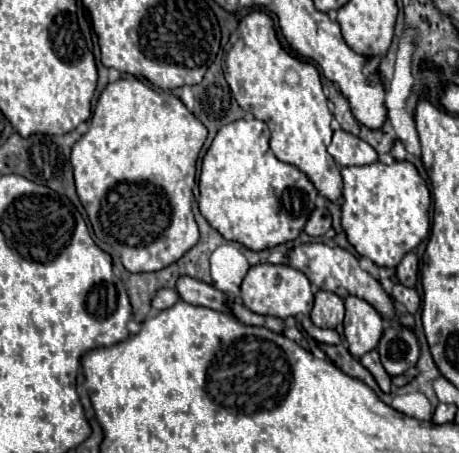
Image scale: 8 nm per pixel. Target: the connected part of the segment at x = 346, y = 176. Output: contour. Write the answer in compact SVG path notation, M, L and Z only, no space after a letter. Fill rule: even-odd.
M375 161L363 167L343 167L343 207L341 225L349 243L359 255L369 257L379 267L397 267L403 255L413 251L431 229L431 193L427 183L409 161L385 165Z

